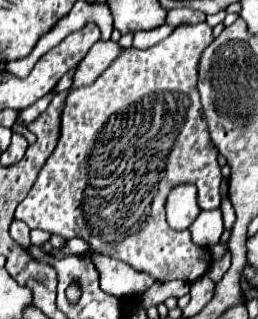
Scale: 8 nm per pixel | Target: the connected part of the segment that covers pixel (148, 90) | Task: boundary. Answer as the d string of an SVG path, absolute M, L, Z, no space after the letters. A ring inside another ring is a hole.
M208 23L180 25L170 37L150 49L122 49L92 85L74 89L62 113L60 141L42 167L34 187L18 205L16 219L25 222L31 230L51 232L64 239L78 235L90 243L92 253L116 257L136 271L146 271L156 281L182 279L192 283L202 277L212 261L210 251L194 245L190 231L174 231L168 227L164 201L176 185L194 183L202 210L220 207L222 173L216 161L218 151L208 137L196 87L196 65L210 43L212 27Z

